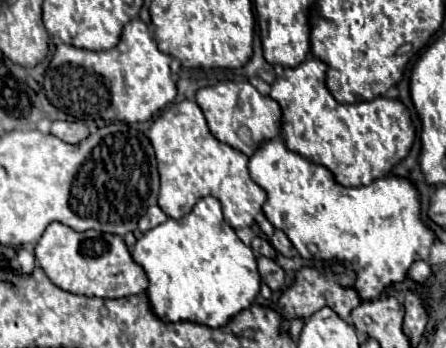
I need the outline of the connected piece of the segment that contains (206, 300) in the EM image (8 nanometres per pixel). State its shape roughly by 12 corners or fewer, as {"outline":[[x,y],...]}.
{"outline":[[203,197],[137,239],[161,321],[219,329],[259,295],[255,255]]}

